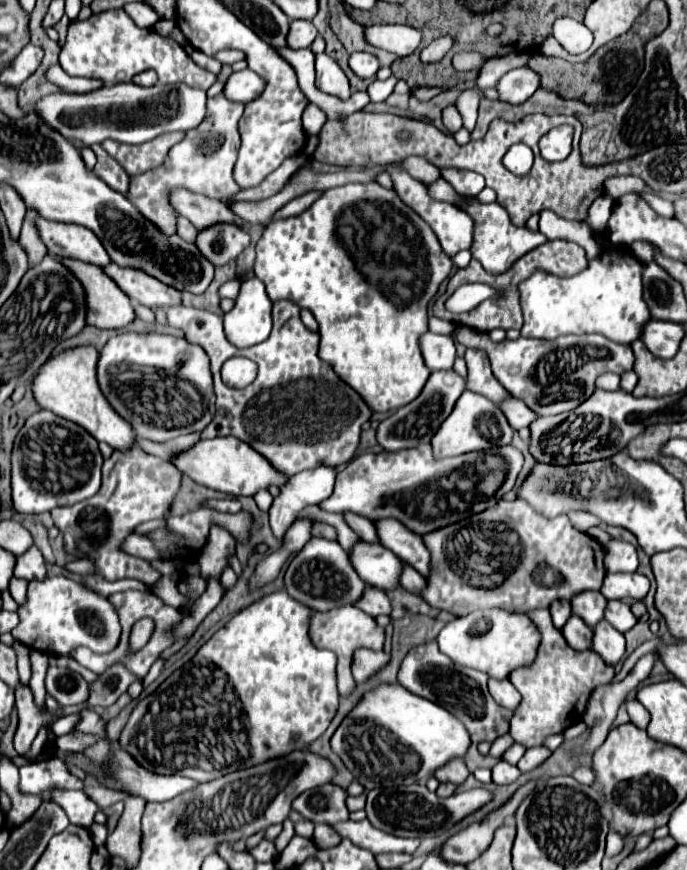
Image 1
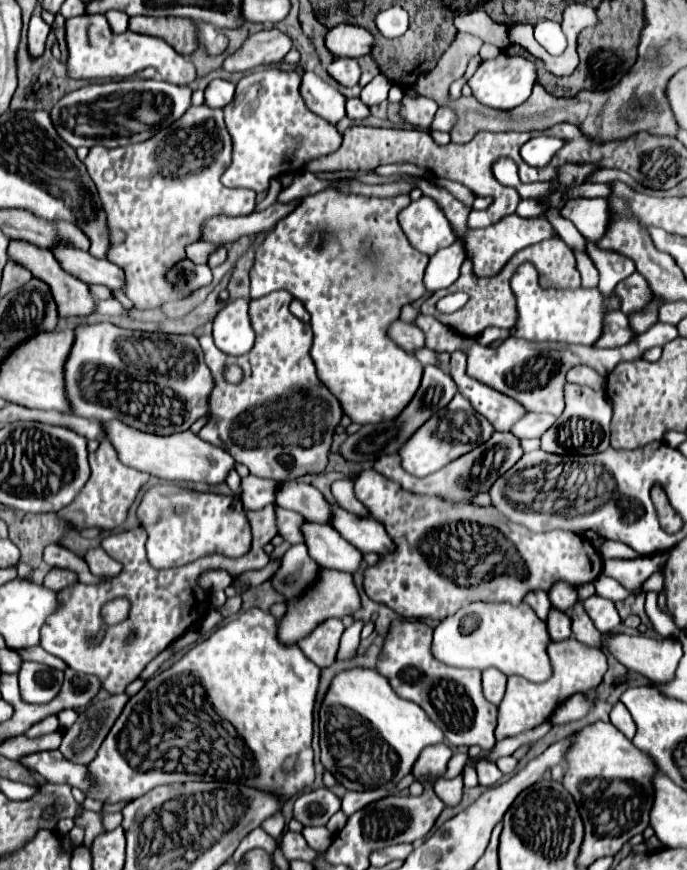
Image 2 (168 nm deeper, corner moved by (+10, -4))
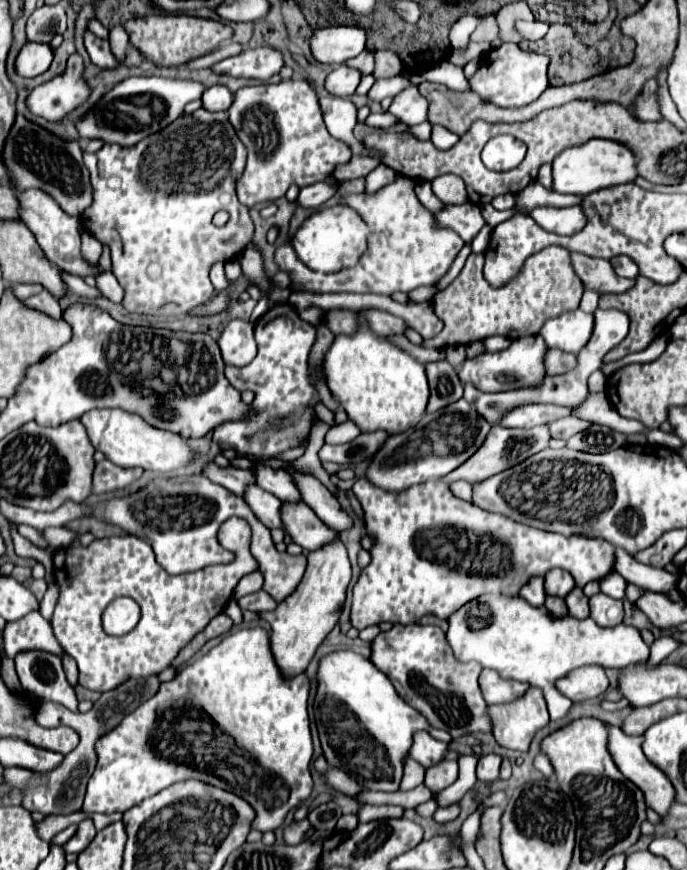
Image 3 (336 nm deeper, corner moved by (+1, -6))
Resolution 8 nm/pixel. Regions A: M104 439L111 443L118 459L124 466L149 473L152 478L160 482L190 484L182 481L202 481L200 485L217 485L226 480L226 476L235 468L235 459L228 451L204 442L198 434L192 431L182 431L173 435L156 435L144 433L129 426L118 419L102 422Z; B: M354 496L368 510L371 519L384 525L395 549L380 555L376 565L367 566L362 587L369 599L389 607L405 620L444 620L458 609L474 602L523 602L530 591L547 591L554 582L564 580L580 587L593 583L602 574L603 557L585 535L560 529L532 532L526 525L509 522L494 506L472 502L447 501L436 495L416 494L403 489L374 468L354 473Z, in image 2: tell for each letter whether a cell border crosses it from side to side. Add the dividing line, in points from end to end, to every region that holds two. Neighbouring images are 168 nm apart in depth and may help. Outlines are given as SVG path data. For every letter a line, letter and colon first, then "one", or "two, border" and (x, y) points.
A: one
B: one

